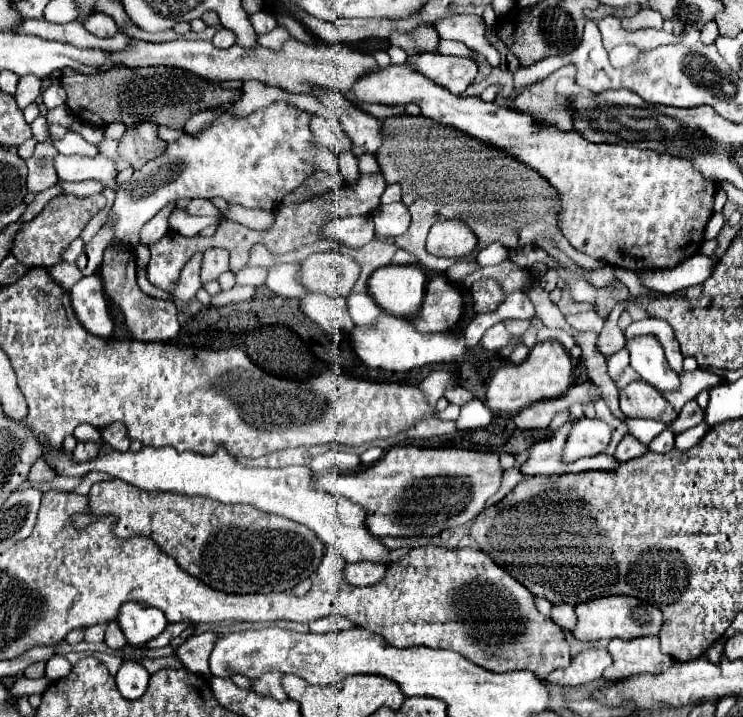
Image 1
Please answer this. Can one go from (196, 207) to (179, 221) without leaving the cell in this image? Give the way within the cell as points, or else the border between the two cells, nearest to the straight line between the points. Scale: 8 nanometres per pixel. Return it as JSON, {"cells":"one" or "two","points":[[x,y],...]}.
{"cells":"two","points":[[184,210],[187,214],[196,217],[221,217]]}

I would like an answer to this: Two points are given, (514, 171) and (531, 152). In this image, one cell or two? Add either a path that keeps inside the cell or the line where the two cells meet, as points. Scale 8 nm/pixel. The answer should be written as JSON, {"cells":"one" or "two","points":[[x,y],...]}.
{"cells":"two","points":[[518,160],[536,170],[551,183],[551,186],[557,189],[562,200],[560,205],[560,229],[564,234]]}

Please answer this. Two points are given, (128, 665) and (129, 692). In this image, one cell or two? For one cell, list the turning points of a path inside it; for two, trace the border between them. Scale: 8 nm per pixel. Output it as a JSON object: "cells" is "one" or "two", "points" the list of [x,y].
{"cells":"one","points":[[124,687]]}

